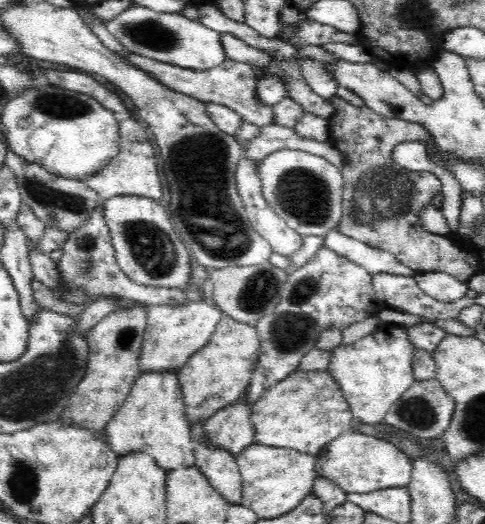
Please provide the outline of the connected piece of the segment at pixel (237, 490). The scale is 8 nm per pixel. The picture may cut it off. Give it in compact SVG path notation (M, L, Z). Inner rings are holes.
M206 419L190 424L195 466L208 477L208 481L228 504L241 504L242 479L237 459L232 452L224 450L208 441L204 435Z

